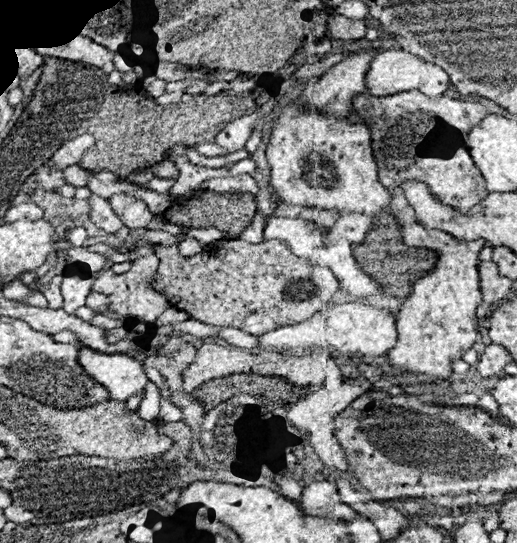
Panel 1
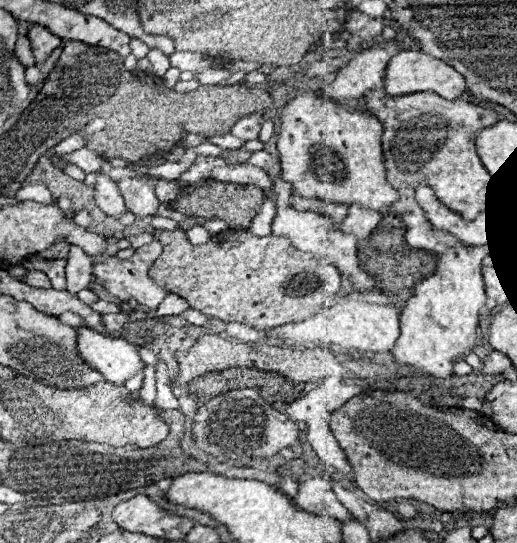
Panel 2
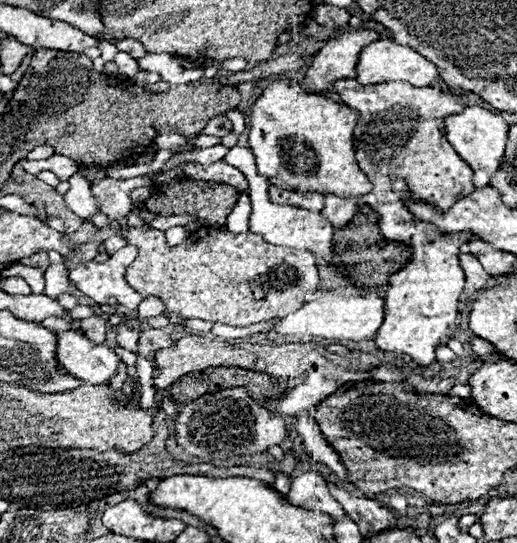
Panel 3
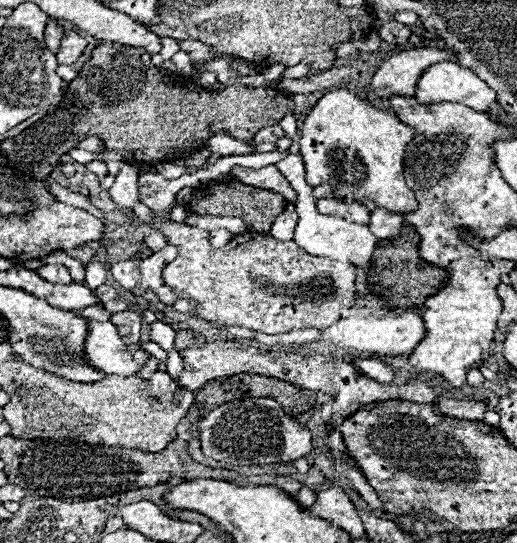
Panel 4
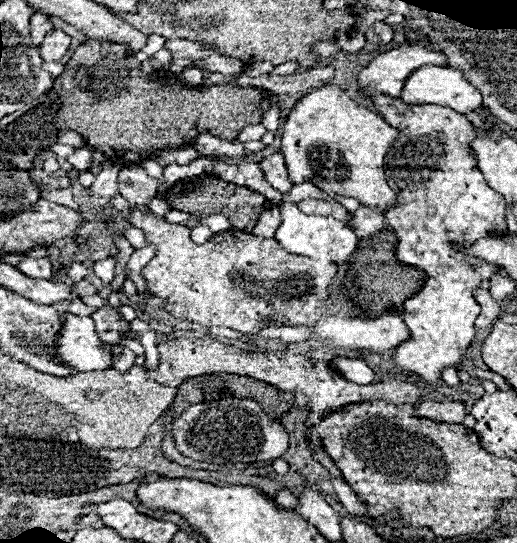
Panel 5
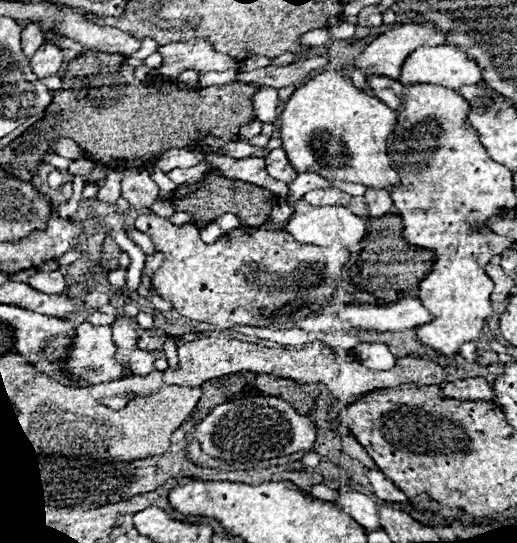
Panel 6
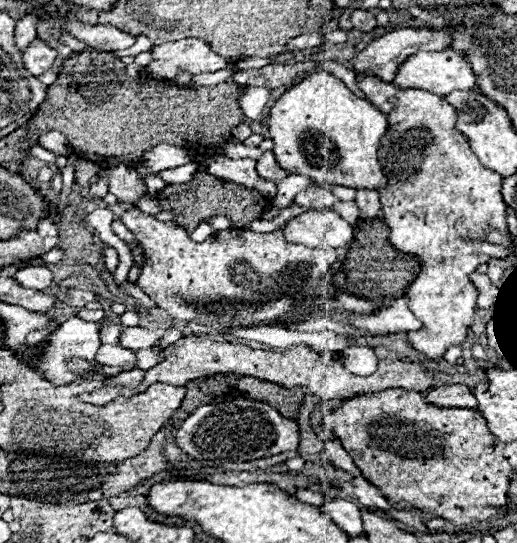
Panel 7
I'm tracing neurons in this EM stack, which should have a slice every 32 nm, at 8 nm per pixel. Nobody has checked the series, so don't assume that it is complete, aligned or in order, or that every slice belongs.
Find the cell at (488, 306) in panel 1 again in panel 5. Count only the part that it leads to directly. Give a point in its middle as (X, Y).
(490, 311)

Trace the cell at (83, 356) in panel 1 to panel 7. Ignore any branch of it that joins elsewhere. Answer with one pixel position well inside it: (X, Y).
(77, 339)

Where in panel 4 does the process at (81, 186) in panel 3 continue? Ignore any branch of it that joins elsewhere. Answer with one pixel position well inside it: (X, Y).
(126, 189)

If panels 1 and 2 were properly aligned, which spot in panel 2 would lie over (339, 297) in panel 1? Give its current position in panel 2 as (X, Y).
(343, 294)

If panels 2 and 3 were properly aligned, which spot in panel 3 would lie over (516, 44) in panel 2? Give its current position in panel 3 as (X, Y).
(484, 29)

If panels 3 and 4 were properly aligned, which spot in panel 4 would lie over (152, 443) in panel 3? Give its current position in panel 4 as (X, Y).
(177, 443)

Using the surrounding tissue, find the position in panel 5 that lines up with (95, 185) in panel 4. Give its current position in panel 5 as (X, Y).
(77, 180)

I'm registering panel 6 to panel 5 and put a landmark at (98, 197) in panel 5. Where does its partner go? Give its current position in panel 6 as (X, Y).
(105, 206)

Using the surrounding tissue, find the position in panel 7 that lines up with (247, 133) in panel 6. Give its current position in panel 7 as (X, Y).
(238, 134)

